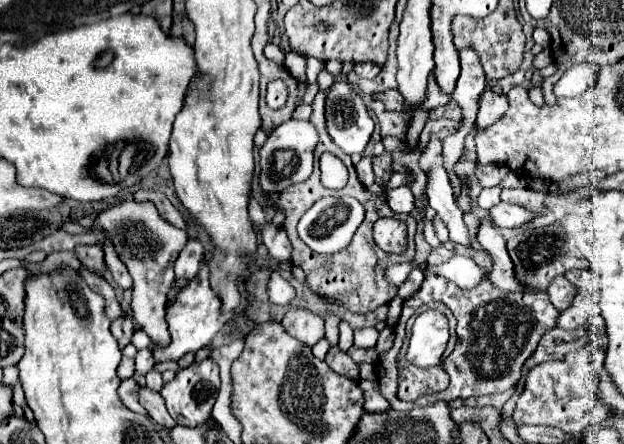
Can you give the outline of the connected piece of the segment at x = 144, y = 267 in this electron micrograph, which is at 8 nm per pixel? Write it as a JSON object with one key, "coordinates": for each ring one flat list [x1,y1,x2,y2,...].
{"coordinates":[[123,201,111,207,109,211,101,213,93,223,93,229,107,231,107,237,115,241,115,247,119,249,119,257,125,261,135,281,131,309,139,329,143,329,151,337,153,345,159,345,159,347,169,345,171,337,167,331,165,303,167,303,167,291,175,281,173,263,187,243,185,231,175,229,173,225,163,221,157,209,153,207,153,203,137,203,137,201]]}

